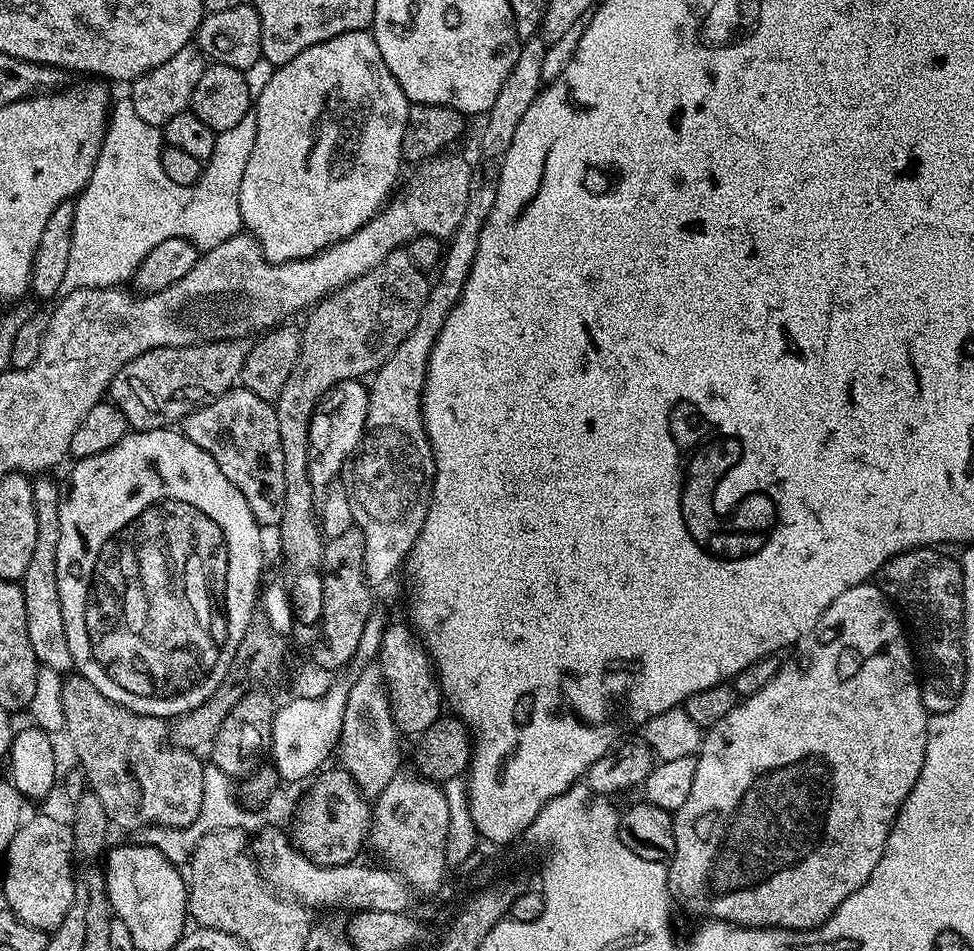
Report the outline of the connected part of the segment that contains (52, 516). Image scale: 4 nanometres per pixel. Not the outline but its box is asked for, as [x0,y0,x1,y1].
[19,478,73,674]

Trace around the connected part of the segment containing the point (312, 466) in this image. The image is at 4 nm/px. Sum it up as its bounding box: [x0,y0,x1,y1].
[308,380,368,494]

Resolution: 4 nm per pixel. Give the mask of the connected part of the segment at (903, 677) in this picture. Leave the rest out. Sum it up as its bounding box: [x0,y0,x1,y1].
[668,583,930,932]

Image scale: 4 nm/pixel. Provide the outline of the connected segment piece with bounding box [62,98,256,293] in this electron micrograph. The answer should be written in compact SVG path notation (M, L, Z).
M124 98L117 104L115 101L108 114L108 129L98 154L98 162L94 162L94 174L90 174L90 182L74 200L74 234L70 242L70 263L66 265L66 278L62 278L63 291L70 293L83 288L119 288L127 285L127 280L129 283L135 277L136 267L142 258L146 258L154 246L166 242L166 238L186 238L186 242L205 253L241 235L244 223L238 190L242 190L242 173L246 170L246 162L250 162L250 150L254 150L255 133L256 113L249 110L238 126L217 135L214 154L203 165L199 181L192 186L180 186L163 169L165 142L161 129L144 121L138 110L134 110L131 99Z

